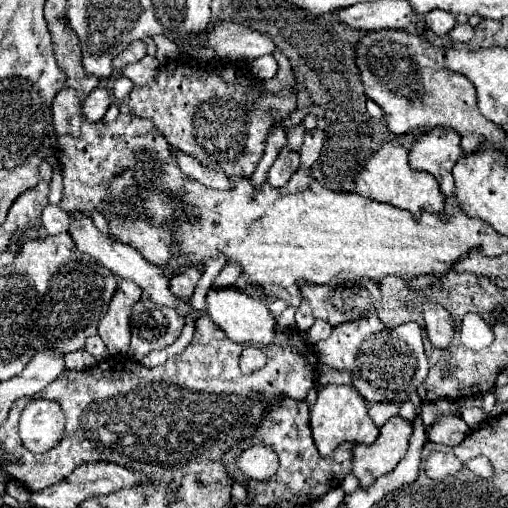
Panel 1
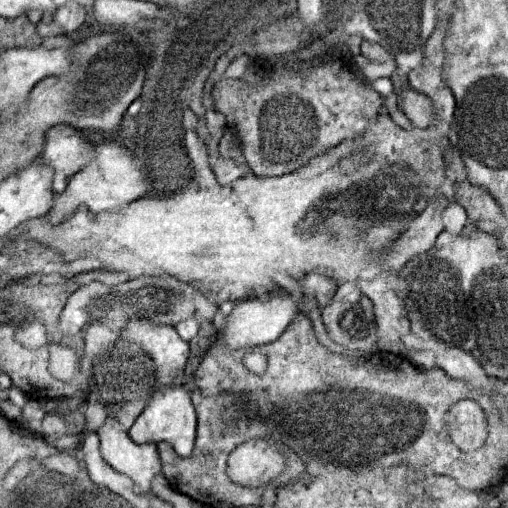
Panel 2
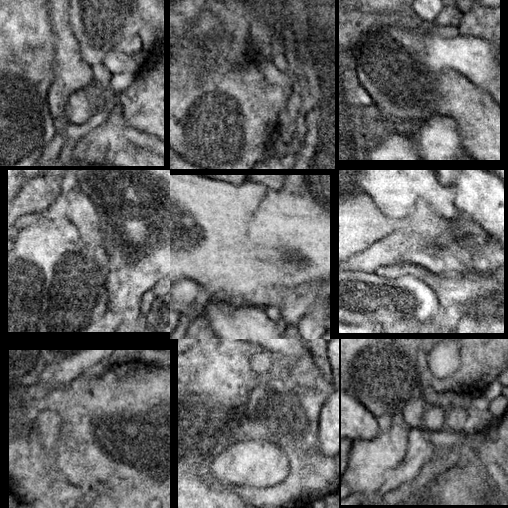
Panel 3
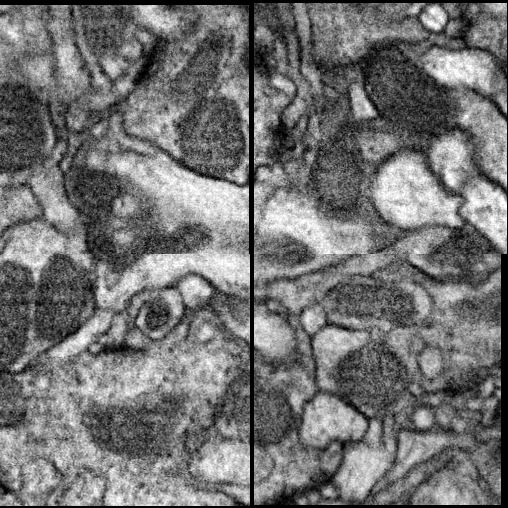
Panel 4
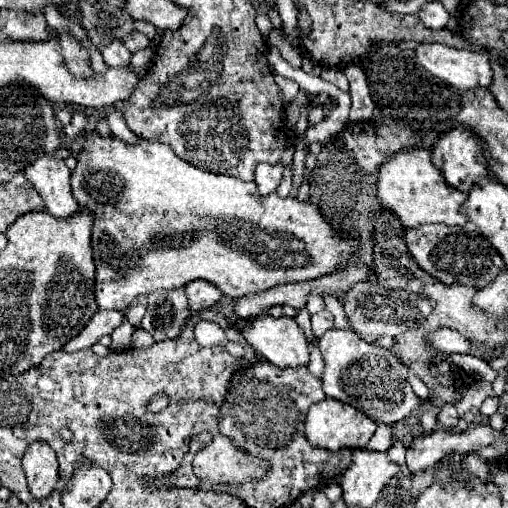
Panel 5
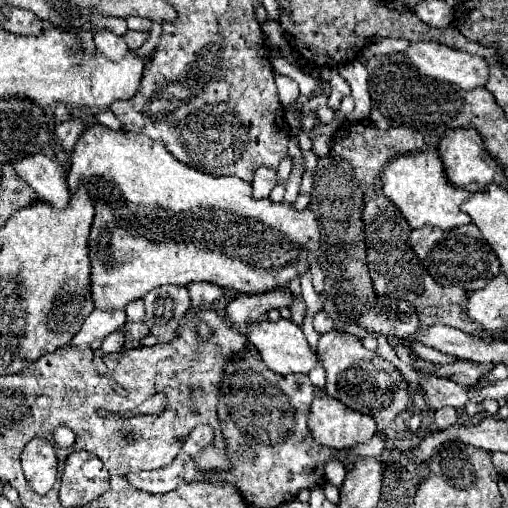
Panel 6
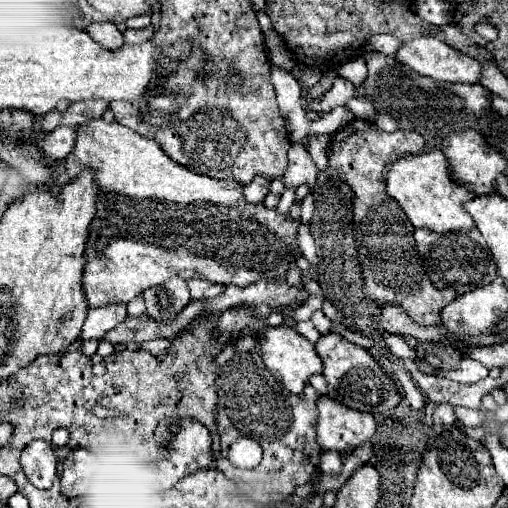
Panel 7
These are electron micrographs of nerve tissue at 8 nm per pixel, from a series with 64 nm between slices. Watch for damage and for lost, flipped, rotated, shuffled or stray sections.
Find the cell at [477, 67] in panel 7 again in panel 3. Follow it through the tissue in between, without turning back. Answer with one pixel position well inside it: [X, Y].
[475, 57]

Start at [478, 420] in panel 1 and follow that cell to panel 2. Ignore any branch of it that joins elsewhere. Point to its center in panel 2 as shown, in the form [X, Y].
[32, 411]

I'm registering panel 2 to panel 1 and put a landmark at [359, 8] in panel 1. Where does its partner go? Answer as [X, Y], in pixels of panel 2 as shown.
[148, 8]

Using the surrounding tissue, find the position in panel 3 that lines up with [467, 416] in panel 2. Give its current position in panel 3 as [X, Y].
[48, 426]

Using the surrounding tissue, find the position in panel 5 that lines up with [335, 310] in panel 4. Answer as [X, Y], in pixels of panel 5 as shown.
[343, 313]

